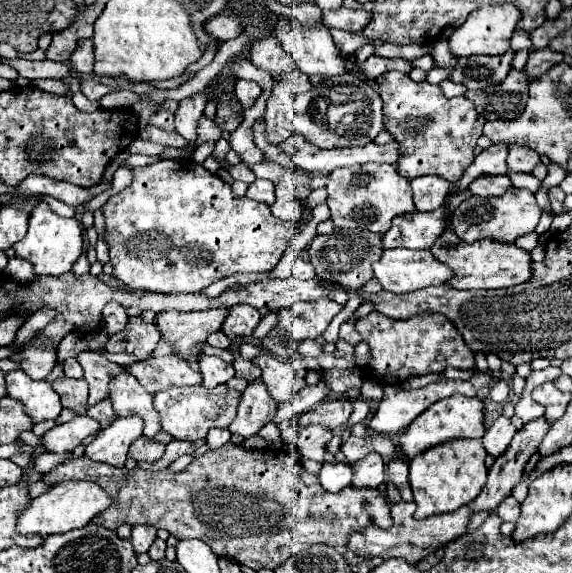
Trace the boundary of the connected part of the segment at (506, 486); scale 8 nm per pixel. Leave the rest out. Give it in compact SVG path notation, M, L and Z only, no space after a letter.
M536 419L532 423L526 423L522 431L516 433L514 441L510 443L510 449L506 449L506 453L502 457L498 457L494 461L494 465L488 469L488 485L486 489L474 499L468 503L468 507L472 509L472 513L480 513L480 511L486 511L486 513L494 513L496 507L512 493L512 489L522 481L522 469L526 465L526 461L532 457L532 453L536 453L538 449L538 443L542 441L542 437L548 433L548 425L546 425L546 419Z

